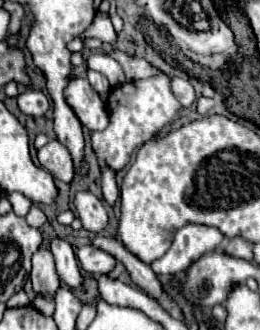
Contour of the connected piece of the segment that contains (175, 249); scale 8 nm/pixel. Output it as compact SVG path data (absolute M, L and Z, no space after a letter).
M188 223L176 231L174 243L168 253L156 259L150 267L156 275L168 277L184 271L194 259L206 251L214 251L224 241L224 235L216 227Z

